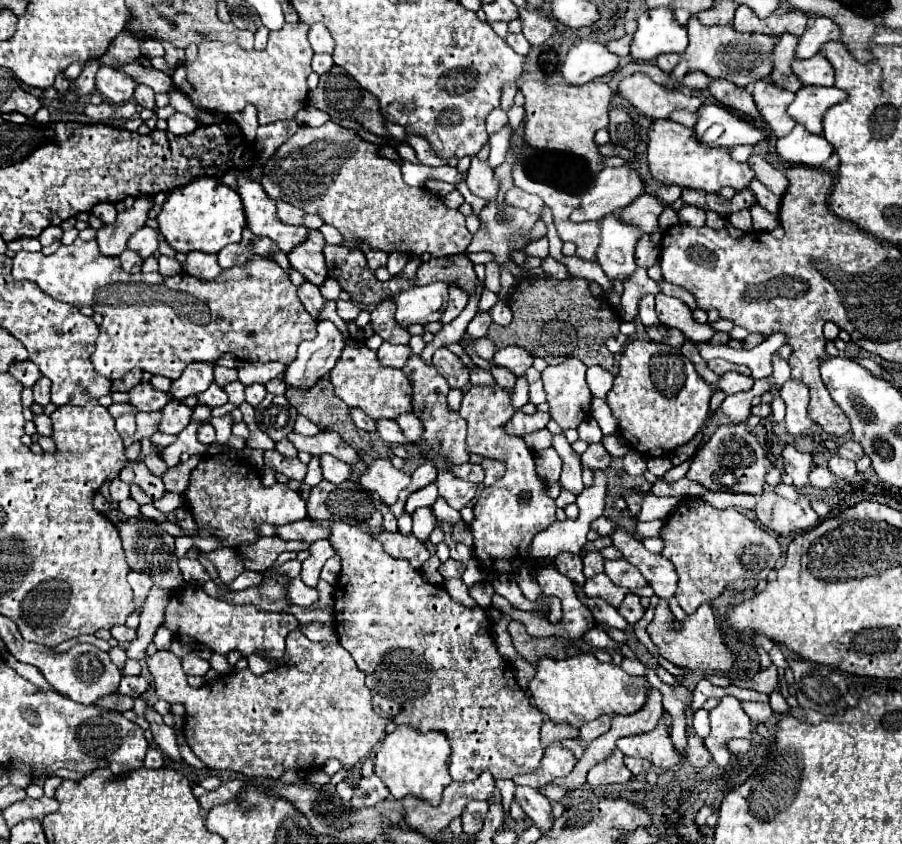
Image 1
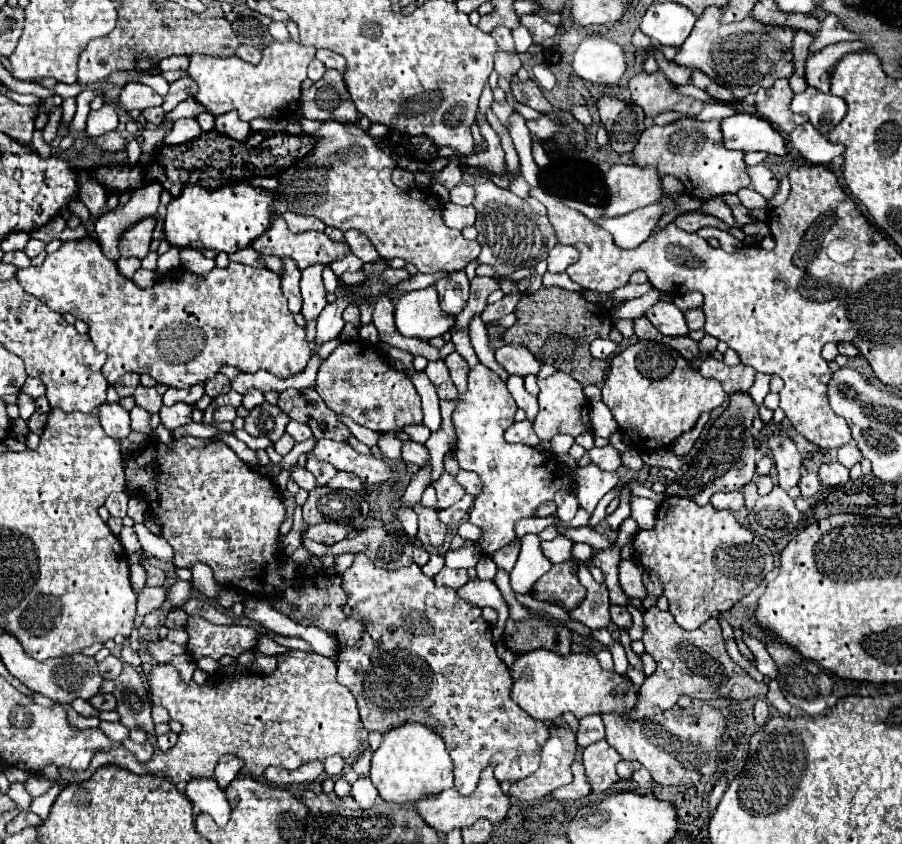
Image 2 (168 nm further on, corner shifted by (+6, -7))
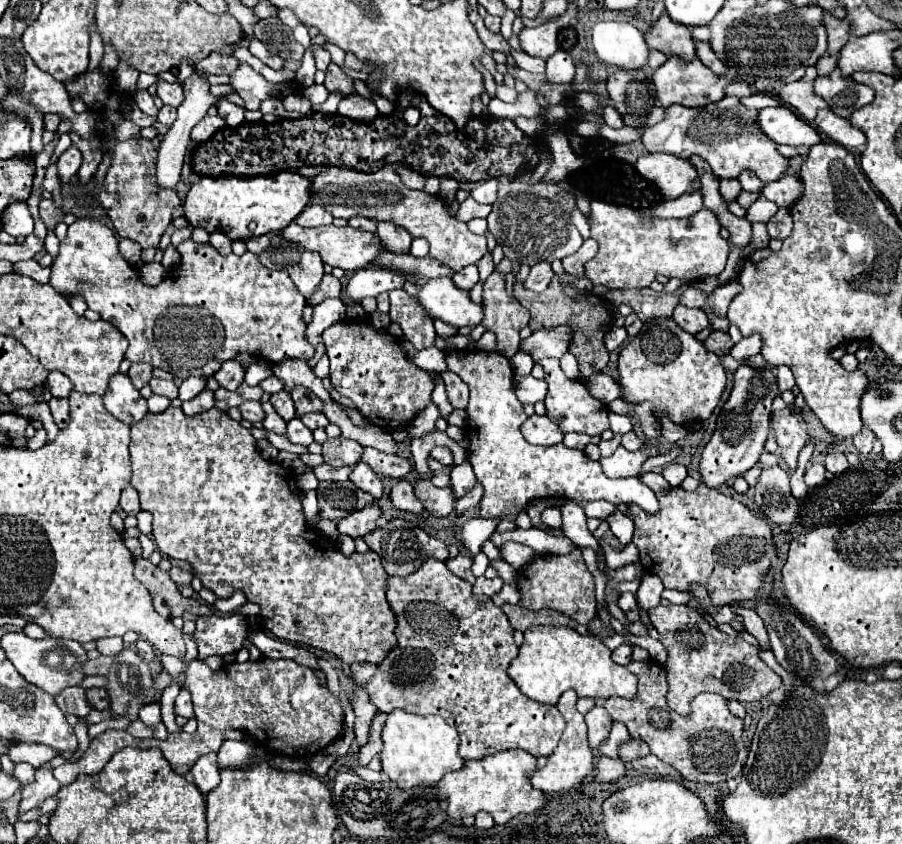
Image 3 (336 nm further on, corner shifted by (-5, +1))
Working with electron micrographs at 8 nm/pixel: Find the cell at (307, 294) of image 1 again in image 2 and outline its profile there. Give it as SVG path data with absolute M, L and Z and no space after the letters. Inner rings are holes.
M283 258L283 262L285 262L285 274L281 276L281 290L283 290L285 298L289 300L289 310L293 314L299 314L301 312L301 304L303 304L303 298L301 298L301 292L299 292L301 272L295 266L293 260Z

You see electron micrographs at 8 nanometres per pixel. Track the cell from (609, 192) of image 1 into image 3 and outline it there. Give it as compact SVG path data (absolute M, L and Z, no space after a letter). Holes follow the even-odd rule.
M646 154L638 158L636 170L646 180L654 182L662 190L662 196L668 200L700 188L696 168L688 160L670 154Z

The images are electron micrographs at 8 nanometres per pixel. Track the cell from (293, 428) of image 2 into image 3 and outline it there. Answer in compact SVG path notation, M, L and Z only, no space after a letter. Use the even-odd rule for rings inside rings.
M310 412L310 414L304 414L300 420L302 420L310 430L324 428L324 426L328 426L328 424L330 424L330 422L328 422L328 418L326 418L322 412Z

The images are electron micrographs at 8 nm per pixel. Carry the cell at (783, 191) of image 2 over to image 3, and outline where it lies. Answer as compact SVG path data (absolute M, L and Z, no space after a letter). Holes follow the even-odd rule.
M788 106L778 108L764 108L758 114L758 126L764 130L768 138L776 144L790 144L790 146L814 146L822 142L818 130L796 116Z

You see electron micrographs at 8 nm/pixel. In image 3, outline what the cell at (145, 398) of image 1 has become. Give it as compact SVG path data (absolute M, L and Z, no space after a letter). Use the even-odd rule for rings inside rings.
M152 378L150 380L150 388L154 394L160 394L160 396L166 396L170 400L178 398L178 386L170 380L160 380L160 378Z

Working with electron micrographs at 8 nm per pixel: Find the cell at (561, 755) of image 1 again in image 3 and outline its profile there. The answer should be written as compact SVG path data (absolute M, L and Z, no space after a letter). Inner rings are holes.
M566 690L556 704L556 708L560 710L560 714L566 720L566 730L564 730L556 750L548 756L548 764L544 768L540 768L530 780L532 786L542 792L568 792L574 786L582 784L586 780L586 776L590 776L590 772L594 770L594 756L588 746L588 740L586 740L586 722L584 722L584 716L576 710L576 700L578 700L576 692Z

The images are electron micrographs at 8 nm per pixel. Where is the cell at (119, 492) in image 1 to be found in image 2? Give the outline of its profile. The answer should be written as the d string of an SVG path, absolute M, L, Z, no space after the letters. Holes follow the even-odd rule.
M113 492L113 494L107 496L105 508L109 510L111 516L125 518L127 516L127 500L129 500L129 496L125 492Z

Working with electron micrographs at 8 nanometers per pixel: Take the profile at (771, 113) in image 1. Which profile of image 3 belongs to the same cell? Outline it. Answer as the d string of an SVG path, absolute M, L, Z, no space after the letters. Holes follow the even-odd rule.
M812 68L806 69L806 76L798 82L786 84L780 90L780 98L786 106L794 108L798 112L800 118L804 118L806 122L814 122L818 108L828 108L828 102L824 102L824 98L818 98L814 94L814 80L816 80L818 72Z

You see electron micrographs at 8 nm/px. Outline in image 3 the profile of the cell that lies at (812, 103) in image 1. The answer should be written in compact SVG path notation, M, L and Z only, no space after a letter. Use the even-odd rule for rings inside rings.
M840 70L818 76L814 92L822 96L830 104L830 110L842 118L850 118L858 108L874 100L874 90L870 86L854 82L852 76L842 76Z

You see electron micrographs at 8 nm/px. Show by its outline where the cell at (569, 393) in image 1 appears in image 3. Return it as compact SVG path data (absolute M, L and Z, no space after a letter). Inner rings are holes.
M544 358L542 362L538 362L546 376L546 384L548 384L548 396L546 396L546 410L548 410L548 418L552 418L564 432L580 432L580 434L588 434L588 436L600 436L604 430L608 430L608 406L596 398L592 398L592 394L588 392L588 388L584 386L582 380L570 380L566 378L566 374L560 370L558 360L554 358Z

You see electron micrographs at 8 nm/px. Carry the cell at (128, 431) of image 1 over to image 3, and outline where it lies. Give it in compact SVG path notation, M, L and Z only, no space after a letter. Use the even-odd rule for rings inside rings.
M122 372L110 378L108 390L104 392L104 406L114 418L122 420L124 424L140 422L148 412L146 400L134 388L128 374L122 374Z

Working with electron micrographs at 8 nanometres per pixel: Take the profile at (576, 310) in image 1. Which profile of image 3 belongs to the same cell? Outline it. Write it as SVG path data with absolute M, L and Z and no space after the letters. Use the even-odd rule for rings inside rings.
M556 276L552 278L550 286L540 294L534 294L534 292L526 290L523 283L515 279L513 294L520 300L522 306L526 306L530 310L530 314L532 314L532 320L530 320L532 330L554 328L554 326L560 326L560 324L570 324L572 326L574 338L572 338L572 344L570 344L570 352L576 356L576 360L580 364L580 372L582 372L584 378L604 370L604 366L608 364L608 350L604 346L604 334L612 326L612 314L604 308L600 298L596 298L592 294L580 294L576 300L572 300L572 298L568 298L564 294L564 288L562 288L562 284L558 282Z

